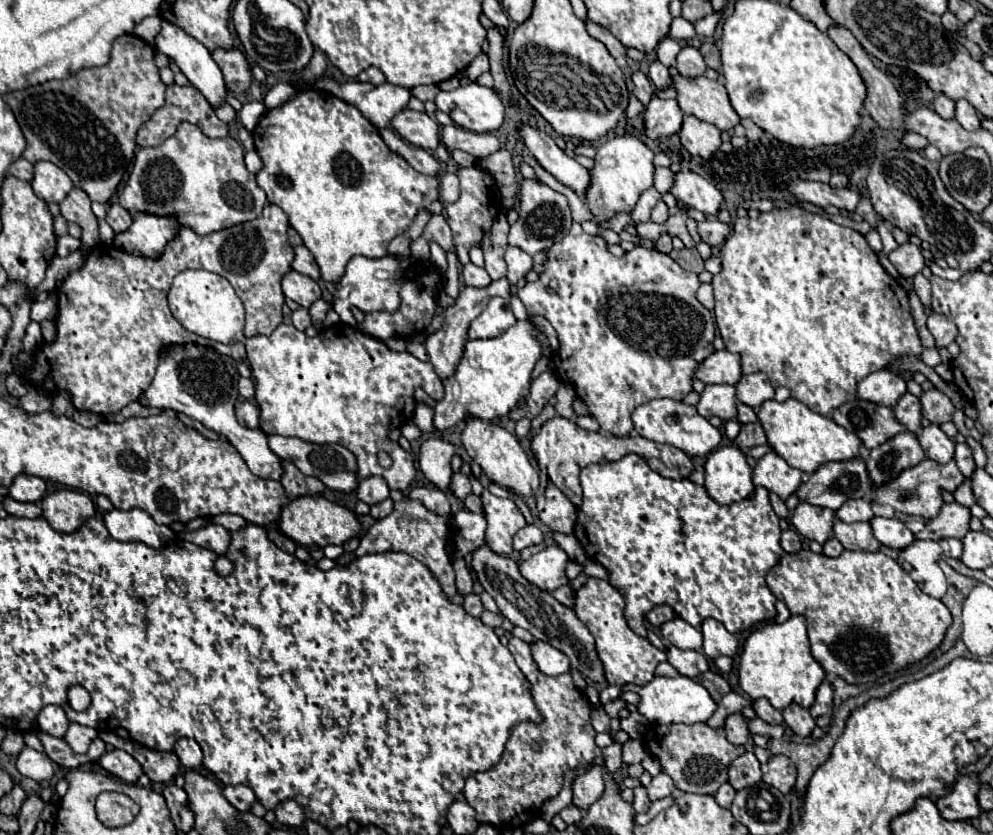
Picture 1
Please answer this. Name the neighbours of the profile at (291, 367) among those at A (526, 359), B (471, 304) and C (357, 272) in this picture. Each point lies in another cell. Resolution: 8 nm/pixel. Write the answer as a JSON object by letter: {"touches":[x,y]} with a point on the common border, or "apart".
{"A":{"touches":[443,391]},"B":{"touches":[434,371]},"C":{"touches":[348,324]}}

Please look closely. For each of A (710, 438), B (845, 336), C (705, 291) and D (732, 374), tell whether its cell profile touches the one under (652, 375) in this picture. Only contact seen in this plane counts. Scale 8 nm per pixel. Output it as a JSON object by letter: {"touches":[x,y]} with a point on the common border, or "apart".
{"A":{"touches":[649,400]},"B":{"touches":[714,320]},"C":{"touches":[700,301]},"D":{"touches":[701,362]}}

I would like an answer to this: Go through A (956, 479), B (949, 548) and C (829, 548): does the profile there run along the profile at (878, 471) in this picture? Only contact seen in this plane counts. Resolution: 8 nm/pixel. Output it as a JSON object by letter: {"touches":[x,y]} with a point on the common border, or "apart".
{"A":{"touches":[900,472]},"B":"apart","C":"apart"}

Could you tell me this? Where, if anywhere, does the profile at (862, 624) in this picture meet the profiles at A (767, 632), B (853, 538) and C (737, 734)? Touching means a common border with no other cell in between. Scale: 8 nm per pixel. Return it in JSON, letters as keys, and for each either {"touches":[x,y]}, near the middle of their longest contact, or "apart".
{"A":{"touches":[810,644]},"B":{"touches":[861,550]},"C":"apart"}

